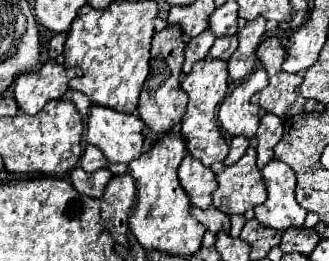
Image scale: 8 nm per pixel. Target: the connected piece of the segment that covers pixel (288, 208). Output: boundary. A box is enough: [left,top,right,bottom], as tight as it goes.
[255,159,307,231]

